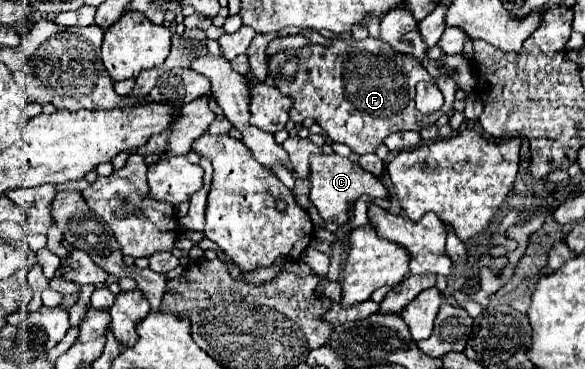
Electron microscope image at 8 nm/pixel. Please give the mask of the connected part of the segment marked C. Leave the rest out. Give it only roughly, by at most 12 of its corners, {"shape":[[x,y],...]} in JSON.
{"shape":[[339,155],[311,157],[311,201],[327,223],[345,225],[361,195],[385,185]]}

